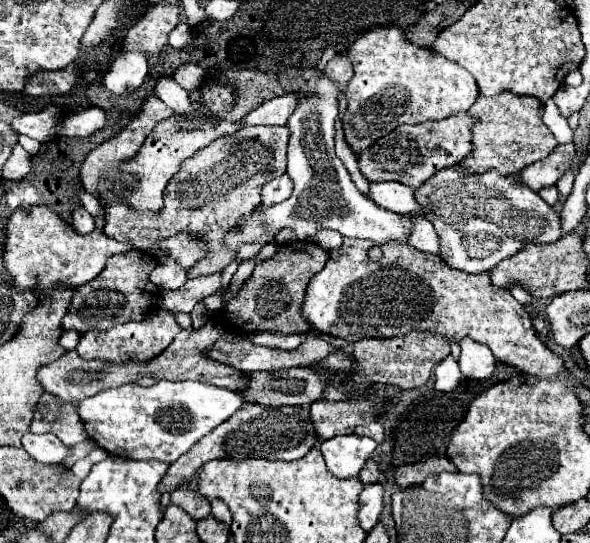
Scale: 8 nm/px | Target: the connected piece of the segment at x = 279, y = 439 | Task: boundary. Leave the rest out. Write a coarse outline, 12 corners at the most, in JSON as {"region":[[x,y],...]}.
{"region":[[245,403],[171,463],[161,493],[211,459],[295,461],[317,443],[309,407]]}

